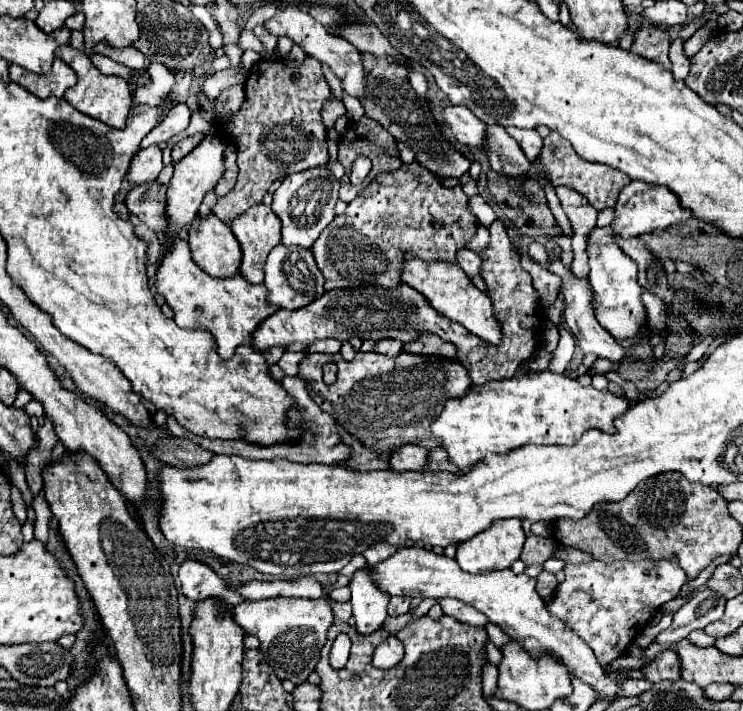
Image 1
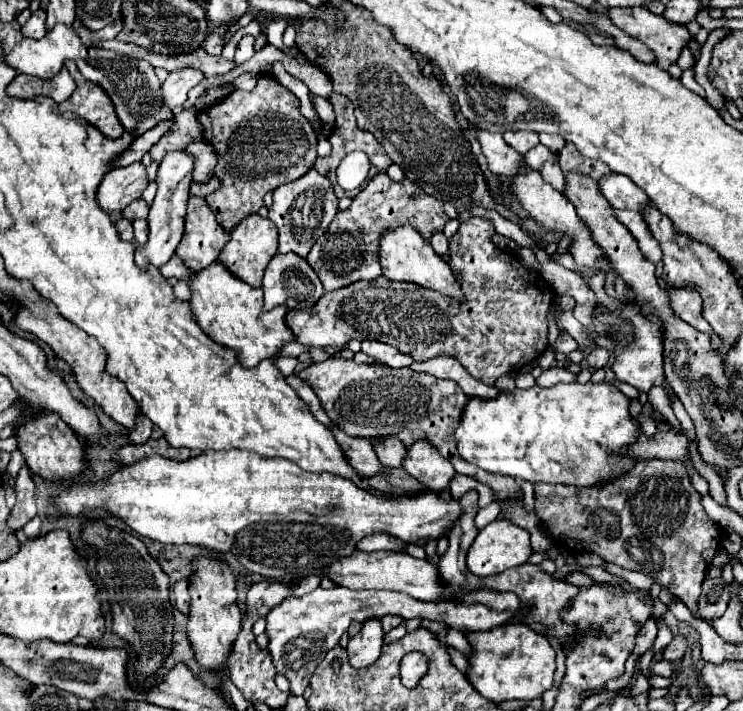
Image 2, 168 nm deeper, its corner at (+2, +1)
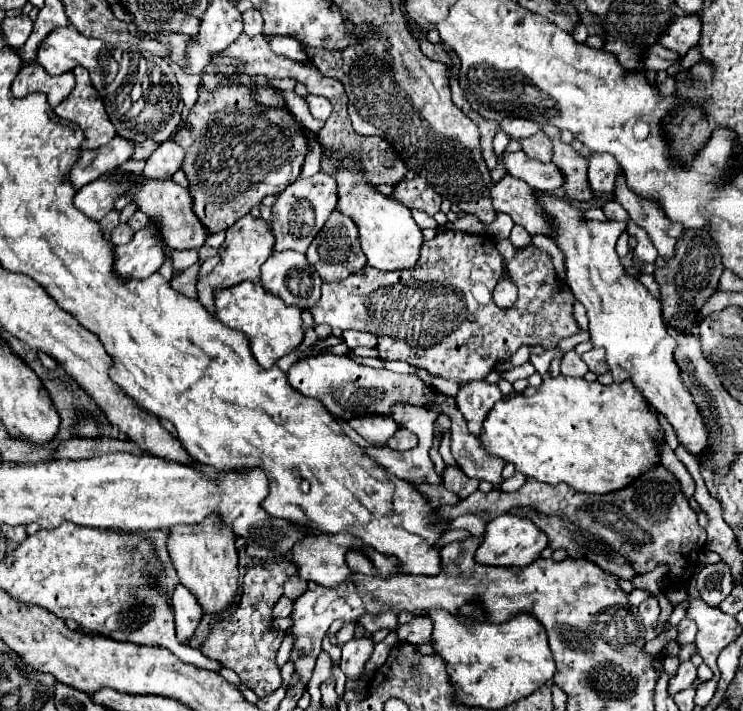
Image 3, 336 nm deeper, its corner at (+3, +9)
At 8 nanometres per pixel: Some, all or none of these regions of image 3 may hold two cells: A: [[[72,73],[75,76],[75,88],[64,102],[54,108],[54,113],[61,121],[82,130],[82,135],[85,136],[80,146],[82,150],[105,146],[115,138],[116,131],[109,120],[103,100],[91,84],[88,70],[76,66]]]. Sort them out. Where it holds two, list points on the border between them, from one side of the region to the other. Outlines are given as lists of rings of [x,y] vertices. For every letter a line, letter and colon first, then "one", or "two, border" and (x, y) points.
A: one

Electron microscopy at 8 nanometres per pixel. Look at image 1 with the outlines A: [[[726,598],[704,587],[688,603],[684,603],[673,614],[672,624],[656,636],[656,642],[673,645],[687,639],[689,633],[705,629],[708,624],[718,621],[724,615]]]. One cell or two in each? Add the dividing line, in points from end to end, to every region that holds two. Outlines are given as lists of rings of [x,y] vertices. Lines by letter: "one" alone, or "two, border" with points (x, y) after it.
A: one

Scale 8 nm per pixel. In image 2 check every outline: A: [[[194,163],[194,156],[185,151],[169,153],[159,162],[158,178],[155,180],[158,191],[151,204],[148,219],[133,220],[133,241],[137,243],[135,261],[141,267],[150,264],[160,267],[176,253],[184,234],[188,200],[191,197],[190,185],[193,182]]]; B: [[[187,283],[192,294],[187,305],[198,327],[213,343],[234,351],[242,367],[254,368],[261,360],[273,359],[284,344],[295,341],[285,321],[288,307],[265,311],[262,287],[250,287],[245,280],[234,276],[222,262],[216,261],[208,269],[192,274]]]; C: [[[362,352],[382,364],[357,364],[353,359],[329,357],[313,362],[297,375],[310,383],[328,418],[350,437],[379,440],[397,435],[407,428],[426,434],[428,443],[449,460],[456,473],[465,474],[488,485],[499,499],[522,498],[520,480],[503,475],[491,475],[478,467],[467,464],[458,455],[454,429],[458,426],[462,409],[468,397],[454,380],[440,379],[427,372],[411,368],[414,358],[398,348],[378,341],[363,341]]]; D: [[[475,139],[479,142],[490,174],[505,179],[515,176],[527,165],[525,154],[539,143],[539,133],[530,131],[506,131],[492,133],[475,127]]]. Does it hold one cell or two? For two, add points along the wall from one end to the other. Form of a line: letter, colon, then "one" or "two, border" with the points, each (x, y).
A: two, border (147, 219), (147, 239), (144, 244), (137, 245)
B: one
C: two, border (382, 364), (386, 363), (391, 367), (409, 366)
D: two, border (503, 133), (503, 139), (524, 157)

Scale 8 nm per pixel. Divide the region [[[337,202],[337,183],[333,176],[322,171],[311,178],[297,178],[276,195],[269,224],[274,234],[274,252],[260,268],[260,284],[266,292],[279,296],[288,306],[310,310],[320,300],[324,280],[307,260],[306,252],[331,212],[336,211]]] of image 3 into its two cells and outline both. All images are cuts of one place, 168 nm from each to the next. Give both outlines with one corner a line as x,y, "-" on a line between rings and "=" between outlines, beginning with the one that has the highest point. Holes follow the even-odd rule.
318,172
311,178
297,178
286,190
276,195
271,207
272,222
269,224
274,234
274,251
285,250
306,254
317,232
320,232
331,212
337,209
337,183
326,172
=
274,251
267,261
260,268
261,278
260,284
265,288
266,292
279,296
284,304
293,307
299,307
302,310
310,310
320,300
322,293
321,279
315,267
309,263
306,254
300,254
294,251

